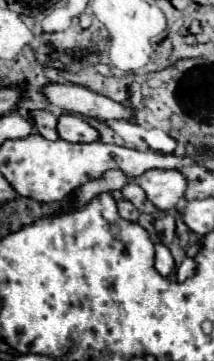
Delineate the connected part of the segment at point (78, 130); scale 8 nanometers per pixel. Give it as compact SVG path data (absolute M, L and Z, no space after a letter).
M60 116L58 118L58 136L62 140L76 142L76 144L90 144L90 142L100 140L100 132L80 116Z

